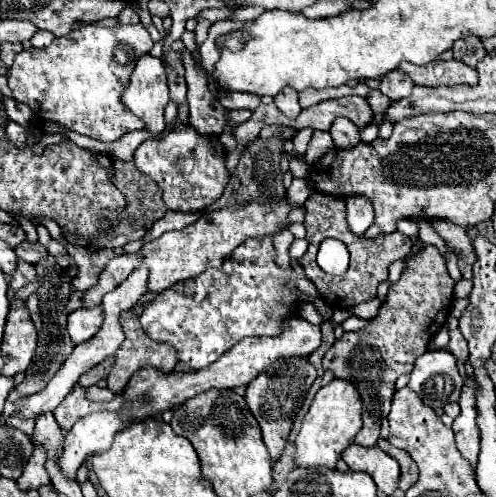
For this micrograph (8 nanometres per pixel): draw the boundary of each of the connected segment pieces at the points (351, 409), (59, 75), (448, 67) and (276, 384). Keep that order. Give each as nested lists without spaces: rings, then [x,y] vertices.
[[[333,378],[327,386],[323,386],[317,392],[317,396],[303,420],[301,432],[295,440],[297,466],[335,468],[341,452],[353,442],[355,434],[361,430],[361,424],[363,424],[361,412],[363,412],[363,402],[353,384],[349,384],[347,380],[341,380],[341,378]]]
[[[143,24],[119,28],[81,26],[69,32],[69,36],[55,38],[43,50],[31,48],[17,54],[9,72],[9,88],[17,102],[31,108],[37,128],[43,128],[45,122],[55,122],[93,140],[115,142],[127,132],[145,128],[121,102],[121,94],[129,84],[137,60],[151,48],[153,40]]]
[[[435,60],[427,66],[415,66],[415,64],[401,64],[401,68],[417,86],[459,86],[459,84],[475,84],[477,82],[477,70],[469,68],[467,64],[459,60]]]
[[[289,356],[289,358],[273,362],[267,370],[263,370],[255,380],[251,380],[247,384],[245,400],[247,400],[247,406],[253,412],[255,420],[261,426],[263,442],[271,456],[271,464],[275,464],[279,460],[279,456],[287,444],[287,436],[291,432],[293,420],[295,420],[297,412],[301,410],[305,394],[309,392],[315,378],[317,378],[317,370],[313,368],[313,364],[307,358]]]

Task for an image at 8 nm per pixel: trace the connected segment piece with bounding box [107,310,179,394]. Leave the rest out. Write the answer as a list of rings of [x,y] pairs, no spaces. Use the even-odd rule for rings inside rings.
[[[127,310],[121,314],[121,326],[123,326],[123,332],[125,332],[125,342],[121,344],[121,348],[117,350],[117,360],[115,360],[115,366],[111,368],[111,374],[107,376],[107,386],[115,392],[115,394],[121,394],[123,388],[127,386],[131,374],[135,374],[139,368],[147,366],[147,364],[153,364],[155,368],[159,368],[161,372],[173,372],[175,366],[177,366],[177,352],[173,346],[169,344],[163,344],[163,342],[155,342],[151,340],[141,324],[139,324],[139,318],[133,310]]]

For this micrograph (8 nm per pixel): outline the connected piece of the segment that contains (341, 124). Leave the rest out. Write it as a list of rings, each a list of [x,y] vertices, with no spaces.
[[[337,118],[329,134],[333,136],[333,142],[337,148],[353,148],[359,142],[359,128],[347,118]]]

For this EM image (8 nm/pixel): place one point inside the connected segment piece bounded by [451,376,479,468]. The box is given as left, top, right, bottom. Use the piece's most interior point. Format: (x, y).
(466, 432)

